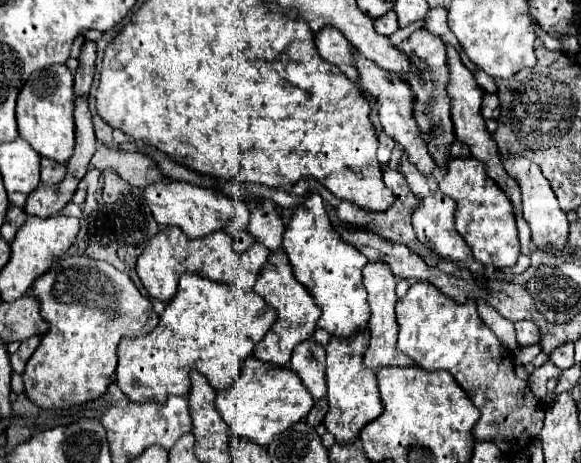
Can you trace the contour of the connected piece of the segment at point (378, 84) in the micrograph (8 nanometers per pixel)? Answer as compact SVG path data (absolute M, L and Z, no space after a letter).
M356 56L354 64L360 72L362 88L366 92L370 92L378 102L378 116L380 116L380 124L382 124L384 132L390 138L394 138L402 148L406 148L408 160L414 160L414 164L418 164L418 168L422 168L422 172L426 172L426 176L430 176L436 170L436 162L434 162L434 158L428 150L428 144L414 120L414 92L412 92L410 84L406 84L406 80L400 80L400 76L396 72L386 72L362 56Z

